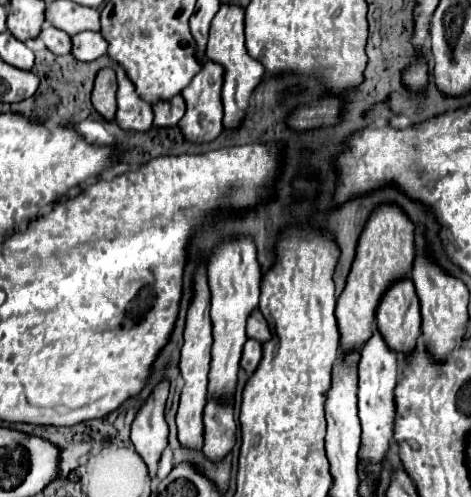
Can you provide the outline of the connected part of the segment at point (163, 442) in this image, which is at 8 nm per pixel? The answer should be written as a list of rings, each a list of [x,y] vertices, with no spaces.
[[[162,381],[138,411],[132,423],[132,443],[144,459],[150,479],[156,479],[158,461],[168,447],[168,423],[164,419],[164,403],[168,397],[168,381]]]

